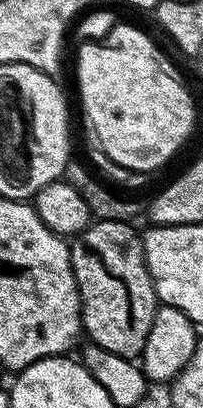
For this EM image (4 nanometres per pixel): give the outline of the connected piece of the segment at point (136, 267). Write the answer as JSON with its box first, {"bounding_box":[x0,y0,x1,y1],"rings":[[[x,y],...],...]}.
{"bounding_box":[69,220,159,358],"rings":[[[94,220],[89,228],[76,234],[69,247],[69,258],[73,274],[77,280],[77,290],[81,296],[81,328],[90,342],[120,357],[140,358],[147,343],[147,331],[159,308],[157,292],[145,262],[145,252],[141,246],[142,234],[133,230],[128,221]]]}

